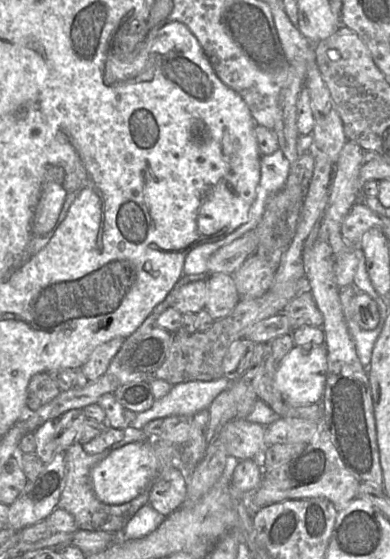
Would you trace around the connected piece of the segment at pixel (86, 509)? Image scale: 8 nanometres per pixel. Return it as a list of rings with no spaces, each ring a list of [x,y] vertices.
[[[126,426],[124,437],[121,441],[97,454],[88,454],[83,450],[81,443],[74,443],[65,451],[65,486],[61,493],[57,507],[70,513],[79,529],[86,531],[105,531],[110,533],[120,532],[133,518],[140,508],[148,505],[151,485],[132,501],[121,505],[108,505],[97,499],[90,484],[90,471],[101,460],[106,458],[113,451],[129,443],[147,441],[142,430]]]

